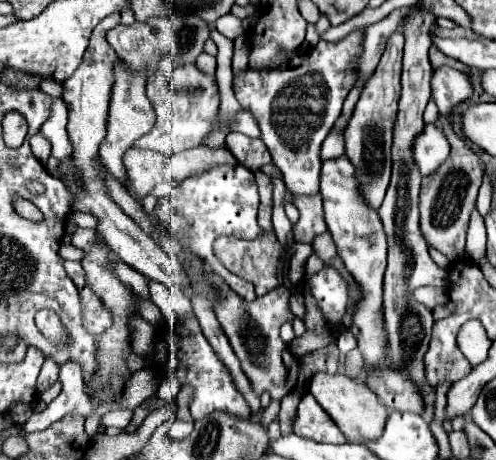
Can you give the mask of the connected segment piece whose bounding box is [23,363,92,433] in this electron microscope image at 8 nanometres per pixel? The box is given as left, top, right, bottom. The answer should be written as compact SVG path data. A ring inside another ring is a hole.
M65 363L61 367L61 377L59 381L63 383L61 395L47 405L45 411L33 413L27 423L23 425L23 431L43 431L51 423L55 423L59 417L65 413L81 413L87 417L92 412L92 403L89 395L85 393L85 383L83 383L83 371L79 369L79 363Z

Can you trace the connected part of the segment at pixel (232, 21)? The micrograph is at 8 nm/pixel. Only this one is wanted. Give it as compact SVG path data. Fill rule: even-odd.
M227 13L227 15L223 15L223 17L219 17L219 21L215 23L215 27L217 27L217 31L219 33L223 33L225 37L229 37L229 39L235 39L235 37L239 37L239 33L241 33L241 19L237 19L235 15L231 15L231 13Z

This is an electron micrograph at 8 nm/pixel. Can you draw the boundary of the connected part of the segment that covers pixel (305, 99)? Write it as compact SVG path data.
M363 29L349 33L341 41L319 41L313 51L309 49L293 57L279 69L245 69L233 77L235 99L259 121L261 139L273 163L281 169L291 193L319 193L321 143L339 119L343 101L355 85L355 53L359 53L359 41L363 41Z

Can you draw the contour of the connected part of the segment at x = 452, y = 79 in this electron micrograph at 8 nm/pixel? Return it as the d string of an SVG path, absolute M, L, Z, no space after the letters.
M441 67L433 73L431 93L443 117L449 117L457 105L473 95L473 87L461 71L451 67Z

